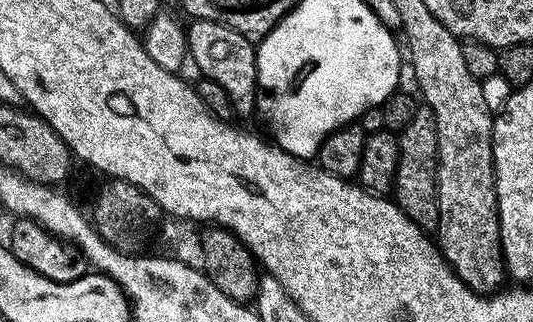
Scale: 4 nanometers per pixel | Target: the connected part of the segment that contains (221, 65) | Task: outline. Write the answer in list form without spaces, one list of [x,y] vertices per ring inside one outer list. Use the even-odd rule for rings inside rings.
[[[194,19],[193,25],[187,28],[188,55],[197,63],[200,75],[207,80],[219,82],[223,90],[227,90],[227,98],[231,98],[231,106],[238,117],[249,116],[259,104],[259,89],[257,87],[257,50],[254,41],[244,32],[237,32],[225,24],[218,24],[216,20]]]

